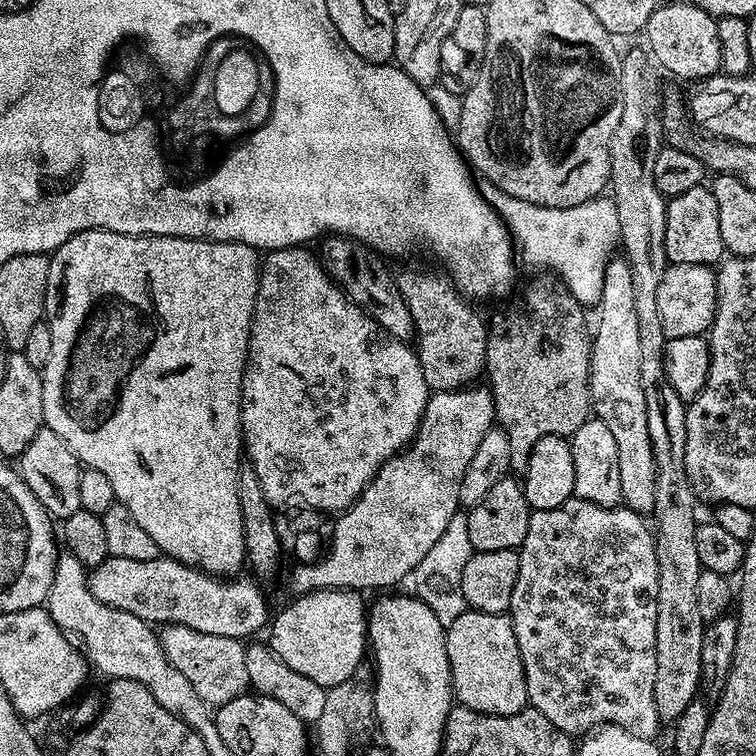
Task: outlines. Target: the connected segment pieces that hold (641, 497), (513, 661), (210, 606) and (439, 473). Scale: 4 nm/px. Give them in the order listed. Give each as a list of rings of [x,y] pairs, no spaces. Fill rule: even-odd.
[[[613,258],[606,266],[602,284],[602,298],[598,305],[600,313],[594,320],[592,336],[592,355],[588,374],[588,393],[592,395],[591,411],[595,419],[606,422],[614,443],[618,445],[618,479],[622,485],[623,507],[641,514],[648,514],[656,507],[654,502],[654,450],[650,442],[650,429],[646,422],[646,394],[642,386],[642,361],[638,338],[638,310],[634,310],[634,281],[630,275],[630,266],[624,258]]]
[[[464,611],[454,622],[447,625],[446,658],[450,662],[452,691],[461,705],[475,712],[485,712],[491,716],[509,716],[518,714],[529,707],[526,690],[526,674],[518,650],[518,638],[514,638],[512,617],[508,614],[486,614],[485,612]]]
[[[163,554],[150,562],[134,562],[134,558],[118,558],[108,555],[97,568],[87,573],[87,586],[90,594],[98,602],[117,608],[118,611],[134,614],[153,626],[181,624],[190,626],[190,630],[202,630],[202,634],[218,634],[222,638],[243,641],[244,636],[254,635],[264,623],[264,627],[269,623],[270,612],[268,616],[268,600],[264,597],[263,590],[260,589],[263,587],[255,579],[240,579],[221,579],[219,576],[210,576],[198,568],[179,564],[177,560],[172,560]]]
[[[465,386],[455,388],[449,392],[432,392],[428,398],[428,405],[424,411],[424,417],[420,423],[420,431],[412,440],[411,444],[402,452],[396,453],[395,456],[389,458],[378,470],[378,474],[368,483],[364,492],[354,501],[354,503],[344,509],[335,517],[336,525],[330,528],[330,543],[327,545],[326,551],[321,555],[320,559],[311,562],[300,562],[295,566],[292,572],[292,588],[293,593],[303,594],[306,592],[317,592],[323,588],[346,588],[349,590],[365,590],[364,588],[384,588],[380,590],[392,590],[395,584],[400,584],[409,579],[414,570],[414,566],[418,566],[418,562],[422,562],[422,558],[426,558],[426,553],[434,547],[434,542],[438,542],[438,538],[442,538],[442,534],[446,534],[446,525],[449,524],[450,518],[454,518],[454,514],[461,511],[460,499],[458,498],[458,490],[462,486],[462,474],[466,474],[466,466],[470,466],[470,458],[474,458],[474,450],[478,450],[478,442],[482,442],[482,437],[494,427],[496,411],[494,410],[494,402],[492,401],[492,393],[487,387],[481,386]]]

